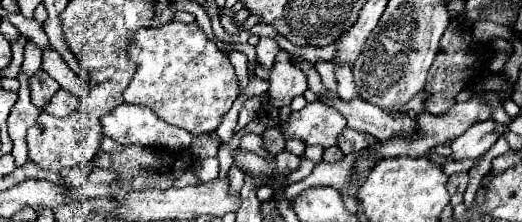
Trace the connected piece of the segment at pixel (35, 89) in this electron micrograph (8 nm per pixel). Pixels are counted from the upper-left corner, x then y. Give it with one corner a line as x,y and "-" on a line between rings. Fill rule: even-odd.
39,70
31,78
31,102
39,108
39,112
45,112
45,102
49,102
49,98
53,98
53,94
59,88
61,86
57,86
57,82
53,82
53,78
49,78
49,74

